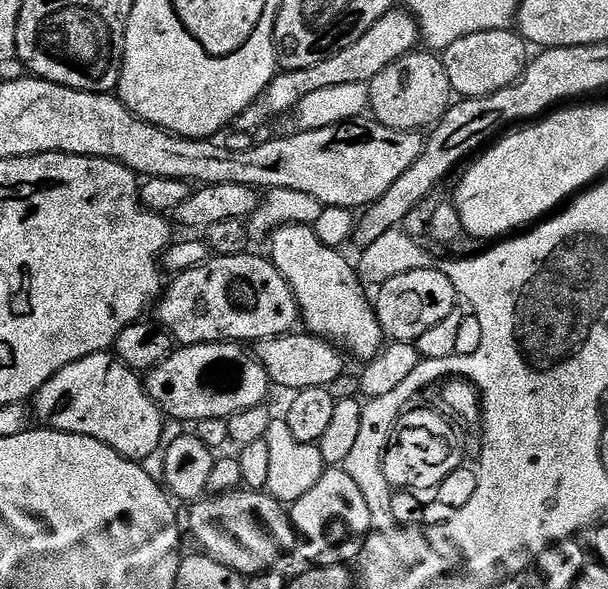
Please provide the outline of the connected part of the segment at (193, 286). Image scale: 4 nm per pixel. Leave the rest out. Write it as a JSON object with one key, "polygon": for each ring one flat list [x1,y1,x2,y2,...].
{"polygon":[[245,254,238,256,213,255,194,270,177,272,171,277,155,305,160,327,172,335,177,345,219,344,221,342,255,342,271,336,285,335,297,327,300,307,286,278,272,264,271,259]]}

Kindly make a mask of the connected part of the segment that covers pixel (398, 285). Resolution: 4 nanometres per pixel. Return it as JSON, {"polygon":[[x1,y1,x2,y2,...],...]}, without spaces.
{"polygon":[[436,266,398,274,379,285,377,292,380,293,374,296,376,320,385,337,392,342,401,340,407,344,413,343,422,338,426,330,438,326,438,322,442,322,446,314,455,312,458,308,454,282,450,282,450,278,446,278,446,274]]}

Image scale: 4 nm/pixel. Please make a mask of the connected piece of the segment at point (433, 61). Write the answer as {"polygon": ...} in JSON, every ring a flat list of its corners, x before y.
{"polygon":[[420,51,407,52,402,58,390,62,390,66,386,66,386,70,368,85,371,115,382,126,411,132,424,130,441,120,453,103,454,93,450,78,446,78,443,59,431,51]]}

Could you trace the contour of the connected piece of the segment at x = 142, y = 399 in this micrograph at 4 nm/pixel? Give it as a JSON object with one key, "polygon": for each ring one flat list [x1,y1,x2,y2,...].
{"polygon":[[109,351,95,352,64,366,36,392,32,408,43,425,94,438,128,460,143,462,163,443,166,420,150,398,145,381]]}

